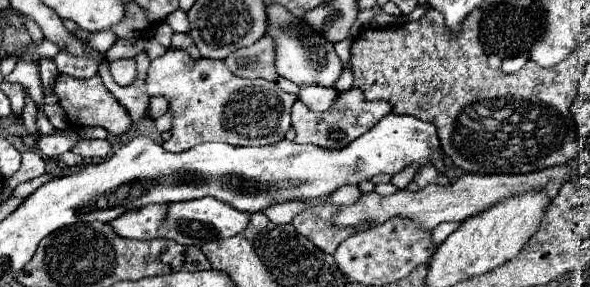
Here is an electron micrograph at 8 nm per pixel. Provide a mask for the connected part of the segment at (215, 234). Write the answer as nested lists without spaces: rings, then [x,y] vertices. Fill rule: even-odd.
[[[203,197],[203,199],[193,199],[187,203],[169,203],[167,205],[167,217],[161,221],[157,239],[171,239],[181,245],[203,245],[207,241],[217,241],[217,239],[227,239],[243,231],[249,223],[249,213],[235,211],[227,207],[227,203],[219,203],[217,199]]]

